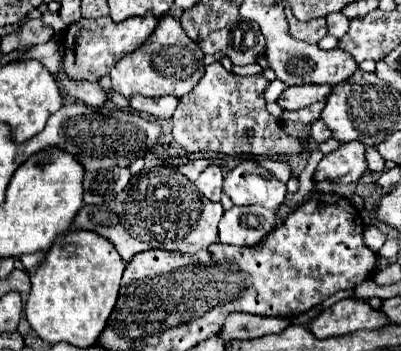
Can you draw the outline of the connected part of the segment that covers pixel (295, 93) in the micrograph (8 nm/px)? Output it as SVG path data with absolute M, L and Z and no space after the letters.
M322 84L320 86L290 86L282 92L282 96L278 98L278 104L284 110L300 110L328 98L330 92L332 92L332 86L322 86Z

